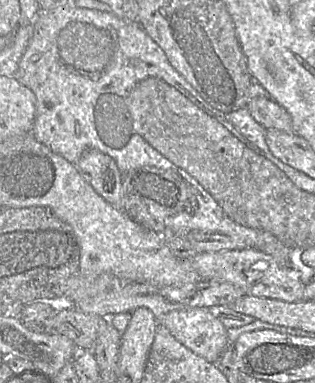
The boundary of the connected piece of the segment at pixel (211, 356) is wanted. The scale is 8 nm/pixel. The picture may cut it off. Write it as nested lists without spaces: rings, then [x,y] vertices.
[[[207,308],[171,311],[158,322],[182,345],[211,363],[231,344],[228,329]]]

